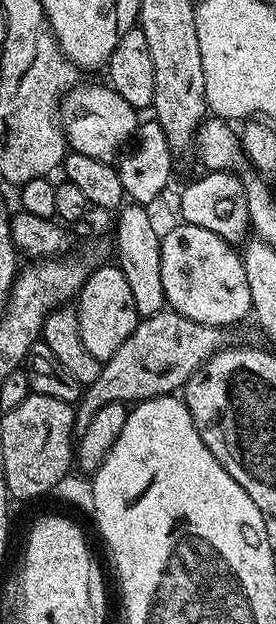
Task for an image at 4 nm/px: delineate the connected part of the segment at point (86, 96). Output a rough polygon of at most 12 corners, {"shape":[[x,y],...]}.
{"shape":[[79,83],[58,120],[73,152],[114,163],[140,113],[109,84]]}

